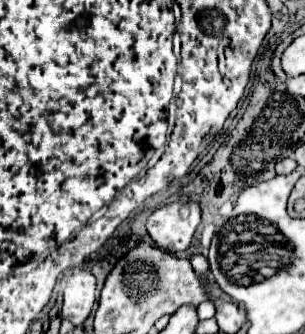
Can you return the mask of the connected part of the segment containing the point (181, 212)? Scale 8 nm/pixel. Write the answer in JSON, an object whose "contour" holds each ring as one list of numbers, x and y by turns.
{"contour":[[174,201,158,207,148,217,146,227,150,237,160,249,168,253,178,253,190,247,198,223,200,223,200,203]]}

